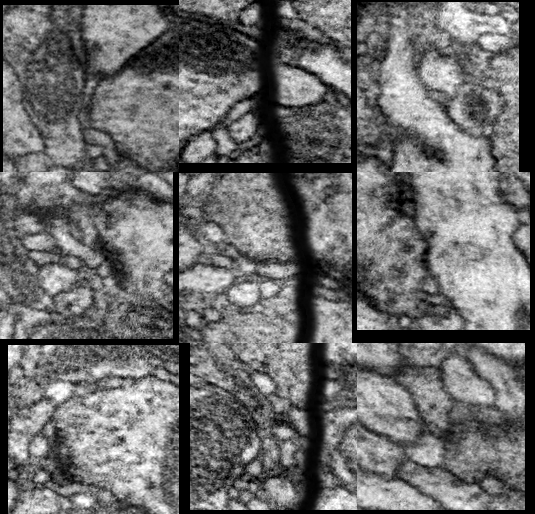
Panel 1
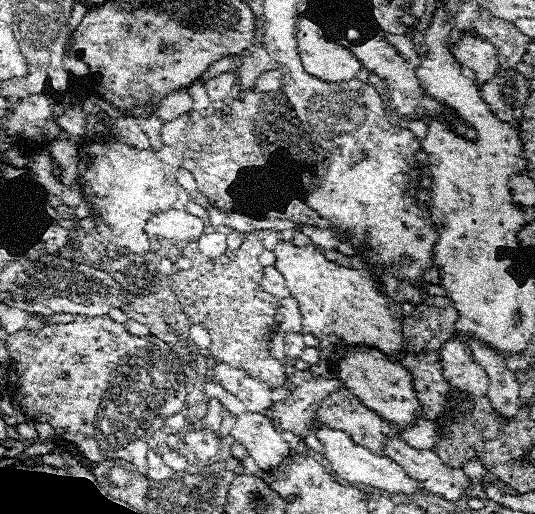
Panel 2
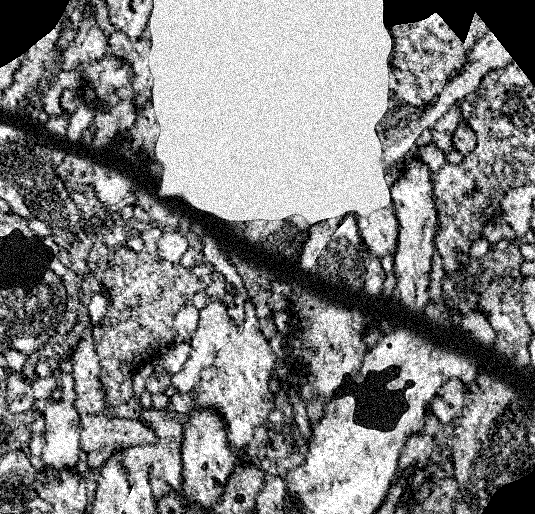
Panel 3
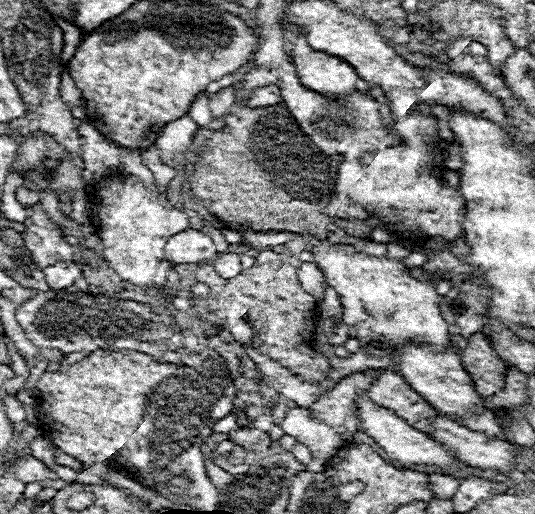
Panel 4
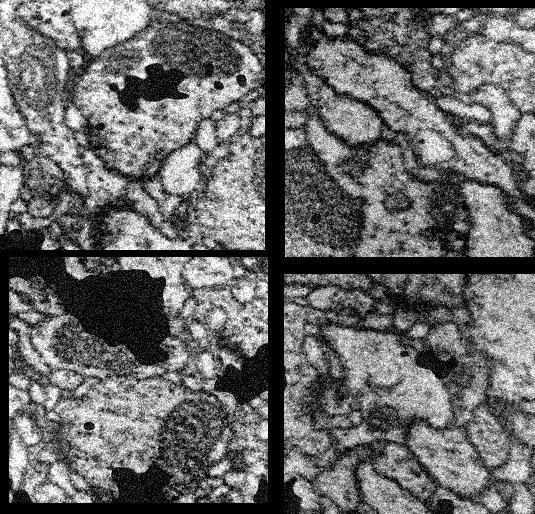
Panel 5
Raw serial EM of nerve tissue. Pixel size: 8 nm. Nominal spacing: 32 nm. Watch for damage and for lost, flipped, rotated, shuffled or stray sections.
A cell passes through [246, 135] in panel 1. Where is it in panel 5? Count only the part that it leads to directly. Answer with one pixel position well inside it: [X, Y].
[226, 128]

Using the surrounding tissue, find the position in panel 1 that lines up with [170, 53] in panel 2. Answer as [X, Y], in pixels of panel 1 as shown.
[188, 99]

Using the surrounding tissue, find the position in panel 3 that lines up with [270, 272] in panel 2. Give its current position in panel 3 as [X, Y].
[190, 311]

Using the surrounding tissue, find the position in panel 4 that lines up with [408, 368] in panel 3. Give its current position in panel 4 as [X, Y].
[498, 168]

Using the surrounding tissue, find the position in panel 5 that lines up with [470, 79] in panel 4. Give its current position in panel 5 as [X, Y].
[475, 143]

